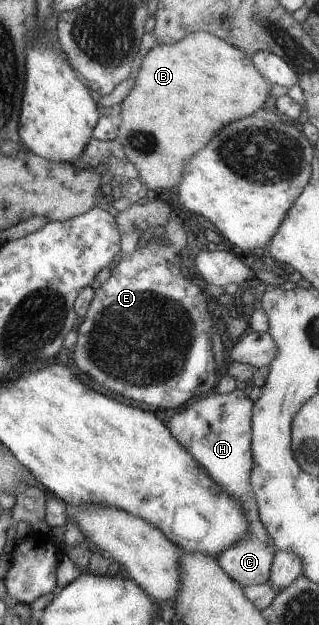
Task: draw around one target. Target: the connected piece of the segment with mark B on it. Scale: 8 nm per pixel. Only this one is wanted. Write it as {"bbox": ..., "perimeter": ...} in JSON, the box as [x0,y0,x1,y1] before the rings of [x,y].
{"bbox":[114,31,272,193],"perimeter":[[[198,31],[190,33],[187,37],[172,44],[156,43],[156,45],[144,55],[140,67],[138,67],[138,73],[136,73],[136,77],[134,77],[132,89],[128,91],[128,95],[122,99],[122,102],[114,108],[114,115],[118,122],[117,137],[114,141],[122,147],[126,161],[136,168],[138,172],[138,183],[141,183],[146,189],[156,193],[161,192],[163,189],[168,190],[175,187],[180,182],[183,166],[187,159],[203,146],[206,146],[207,142],[214,136],[214,133],[218,132],[218,129],[221,129],[224,125],[238,120],[239,118],[255,115],[255,111],[258,108],[266,106],[265,101],[268,97],[270,85],[272,84],[264,80],[253,69],[250,57],[246,57],[241,50],[235,49],[233,46],[228,45],[228,42],[220,40],[210,33]]]}

